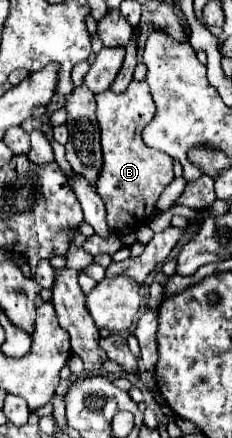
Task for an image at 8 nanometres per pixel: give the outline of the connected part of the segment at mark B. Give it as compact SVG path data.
M134 79L122 93L98 93L96 103L104 153L104 167L96 191L106 205L110 229L114 233L120 233L124 227L132 227L136 231L148 223L156 211L156 201L162 189L174 179L174 159L142 143L140 131L154 117L154 101L146 81Z

